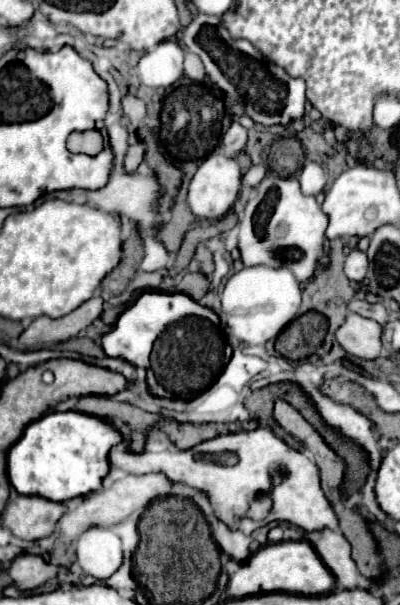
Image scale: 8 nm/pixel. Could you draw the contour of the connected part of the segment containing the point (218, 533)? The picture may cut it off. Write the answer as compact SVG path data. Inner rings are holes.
M203 496L203 514L207 516L211 530L213 530L213 540L219 544L219 548L235 558L235 560L247 560L247 557L254 554L257 549L267 544L267 534L271 527L277 525L276 523L270 523L267 526L261 527L254 531L252 535L245 535L243 532L233 532L229 526L225 526L221 520L215 518L213 510L211 510L211 504L209 500Z

